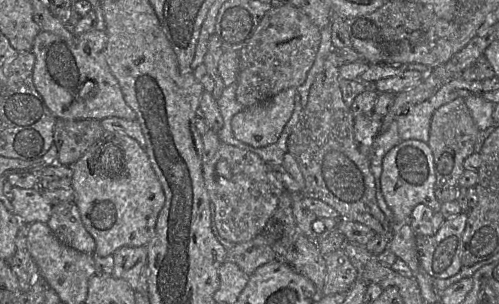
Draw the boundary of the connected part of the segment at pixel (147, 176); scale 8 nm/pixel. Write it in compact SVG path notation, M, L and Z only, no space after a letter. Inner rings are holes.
M105 133L105 138L92 145L71 168L74 203L84 227L96 243L94 254L106 257L123 246L147 246L155 233L158 215L165 204L165 194L145 148L126 134ZM109 145L120 152L117 166L112 167L112 172L93 170L91 164L95 154Z

